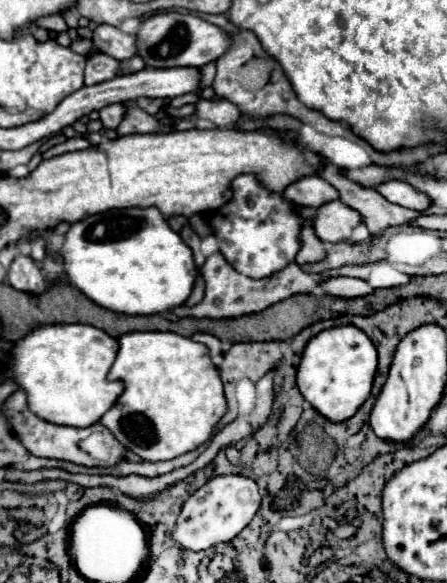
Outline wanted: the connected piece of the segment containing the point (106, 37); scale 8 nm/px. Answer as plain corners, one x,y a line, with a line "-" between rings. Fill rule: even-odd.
101,24
97,30
93,30
95,48
103,54
109,54
117,60
129,60
137,54
137,36
123,34
119,28

